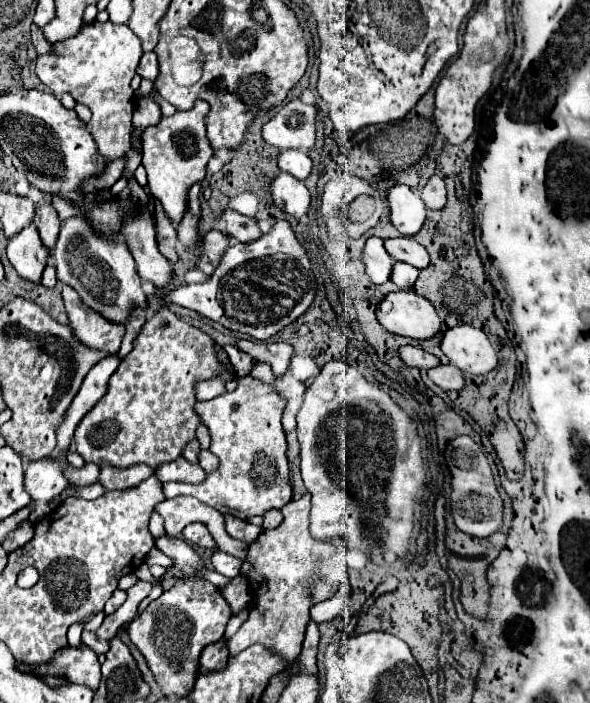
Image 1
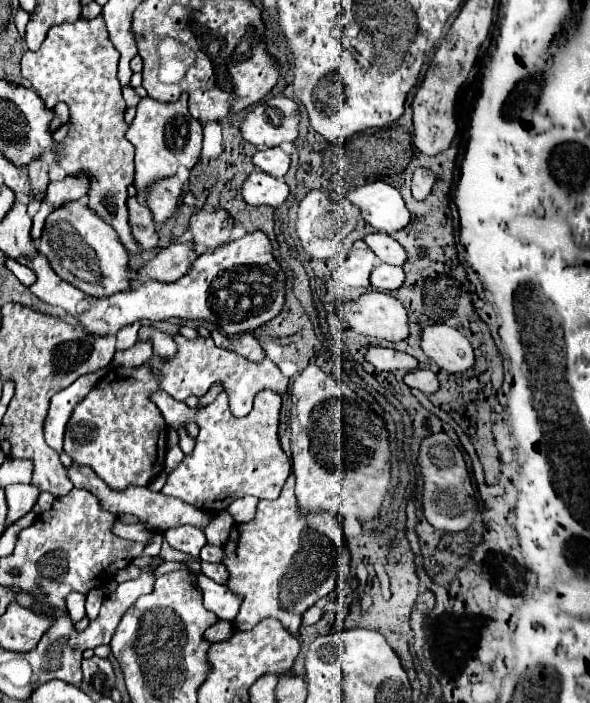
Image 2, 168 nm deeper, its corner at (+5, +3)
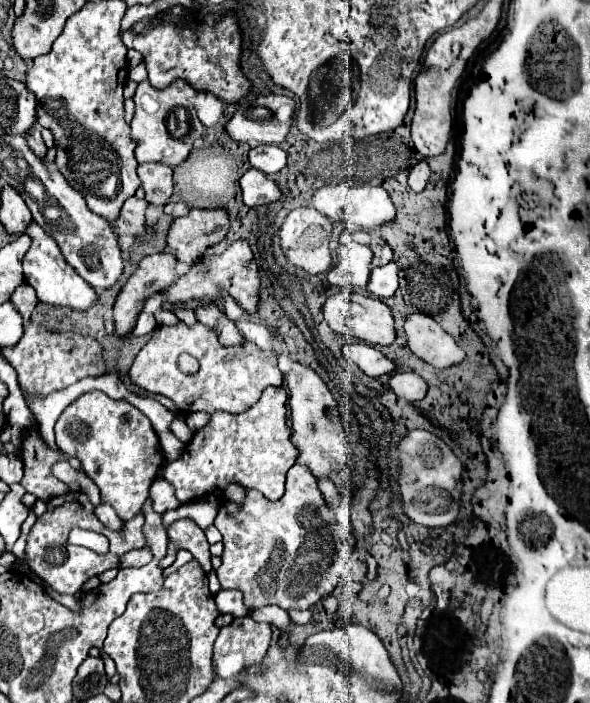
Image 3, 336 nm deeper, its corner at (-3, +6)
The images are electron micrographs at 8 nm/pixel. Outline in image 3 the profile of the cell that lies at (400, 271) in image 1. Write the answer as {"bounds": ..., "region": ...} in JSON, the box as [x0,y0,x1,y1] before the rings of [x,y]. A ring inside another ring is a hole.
{"bounds":[366,262,398,298],"region":[[[388,262],[386,266],[374,268],[370,272],[370,280],[366,290],[374,296],[374,298],[390,298],[396,290],[398,290],[398,266],[394,262]]]}

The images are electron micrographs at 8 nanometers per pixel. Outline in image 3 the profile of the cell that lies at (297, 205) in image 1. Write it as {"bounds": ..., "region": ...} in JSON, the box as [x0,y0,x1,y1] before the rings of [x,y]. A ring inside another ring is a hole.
{"bounds":[240,168,282,208],"region":[[[250,168],[242,178],[240,178],[240,188],[242,188],[242,202],[248,208],[258,208],[258,206],[266,206],[270,202],[276,202],[282,192],[276,186],[276,182],[272,182],[270,178],[266,178],[266,174]]]}

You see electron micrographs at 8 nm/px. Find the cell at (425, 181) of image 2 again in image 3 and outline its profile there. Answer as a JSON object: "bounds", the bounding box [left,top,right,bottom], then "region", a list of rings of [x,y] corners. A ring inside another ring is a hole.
{"bounds":[408,160,430,192],"region":[[[424,160],[416,162],[410,170],[410,176],[408,176],[408,186],[414,190],[414,192],[422,192],[426,188],[426,182],[430,178],[430,168]]]}

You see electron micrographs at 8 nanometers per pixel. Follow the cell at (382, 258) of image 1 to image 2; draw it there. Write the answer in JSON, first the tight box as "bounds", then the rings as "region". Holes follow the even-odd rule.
{"bounds":[334,241,378,287],"region":[[[356,241],[346,255],[346,261],[334,271],[334,281],[348,287],[370,287],[370,273],[376,267],[378,259],[374,251],[364,243]]]}

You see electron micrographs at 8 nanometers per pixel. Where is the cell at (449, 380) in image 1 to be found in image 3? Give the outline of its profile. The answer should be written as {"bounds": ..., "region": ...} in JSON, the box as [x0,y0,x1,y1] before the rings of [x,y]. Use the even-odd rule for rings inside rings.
{"bounds":[388,372,428,402],"region":[[[396,372],[388,380],[388,388],[398,396],[408,402],[418,402],[424,398],[428,384],[414,372]]]}

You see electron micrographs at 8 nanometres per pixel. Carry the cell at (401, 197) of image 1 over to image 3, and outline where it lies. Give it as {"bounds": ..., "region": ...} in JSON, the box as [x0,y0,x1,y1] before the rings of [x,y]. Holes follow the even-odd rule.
{"bounds":[310,182,396,230],"region":[[[342,182],[336,186],[324,186],[314,192],[310,206],[330,218],[332,222],[346,222],[354,224],[362,230],[374,230],[386,222],[392,222],[396,218],[396,208],[388,196],[388,192],[380,186],[354,186],[352,182]]]}

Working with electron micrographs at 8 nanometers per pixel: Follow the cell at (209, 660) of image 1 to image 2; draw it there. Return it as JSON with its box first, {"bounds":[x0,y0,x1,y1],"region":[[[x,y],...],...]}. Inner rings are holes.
{"bounds":[204,621,234,643],"region":[[[218,621],[214,627],[210,627],[204,637],[210,643],[218,643],[218,641],[226,641],[230,639],[230,635],[234,633],[234,623],[232,621]]]}

